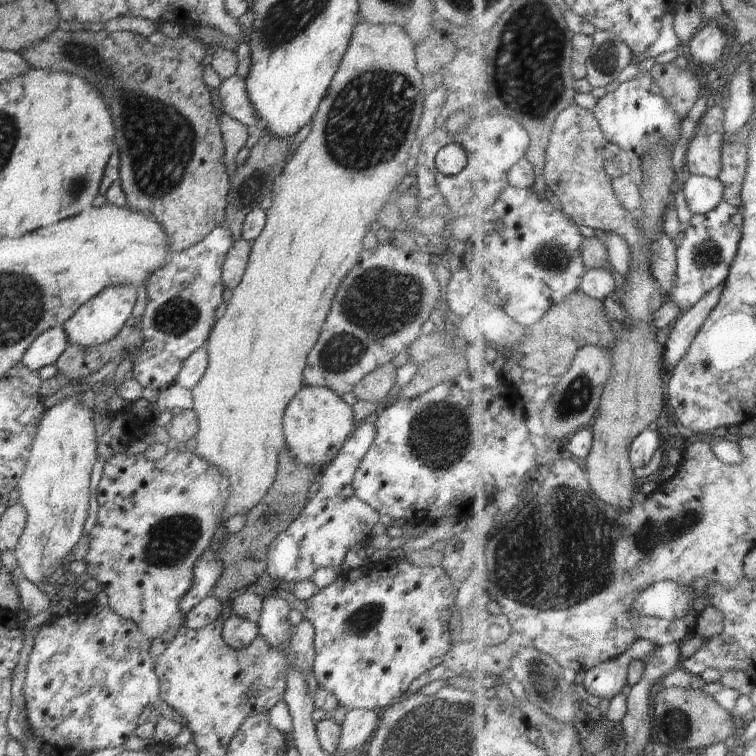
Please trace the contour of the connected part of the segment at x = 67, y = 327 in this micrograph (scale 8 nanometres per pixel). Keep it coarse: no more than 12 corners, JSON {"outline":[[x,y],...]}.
{"outline":[[137,287],[105,288],[62,326],[70,345],[112,340],[133,314]]}

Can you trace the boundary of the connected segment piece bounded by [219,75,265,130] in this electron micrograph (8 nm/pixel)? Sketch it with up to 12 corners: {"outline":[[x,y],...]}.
{"outline":[[231,76],[219,87],[225,113],[264,130],[247,97],[245,81]]}

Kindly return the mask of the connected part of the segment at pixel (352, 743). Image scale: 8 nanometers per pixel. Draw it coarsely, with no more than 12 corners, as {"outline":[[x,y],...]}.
{"outline":[[352,709],[345,715],[337,755],[357,753],[374,734],[380,712]]}

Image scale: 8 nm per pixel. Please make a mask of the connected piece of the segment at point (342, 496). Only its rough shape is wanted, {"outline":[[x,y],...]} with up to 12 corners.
{"outline":[[356,425],[318,493],[268,545],[272,579],[341,568],[381,514],[354,494],[376,438]]}

